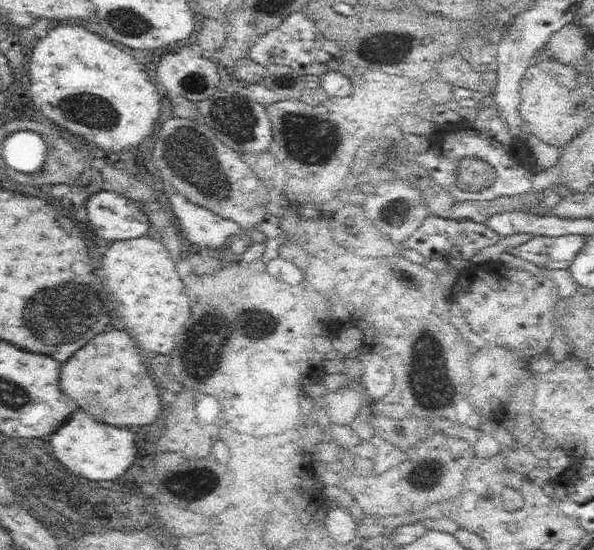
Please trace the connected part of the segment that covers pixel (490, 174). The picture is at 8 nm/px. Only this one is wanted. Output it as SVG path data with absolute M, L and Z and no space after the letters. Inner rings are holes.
M465 157L458 161L459 163L459 188L466 191L476 192L478 190L490 187L495 182L496 170L489 162L480 158Z

